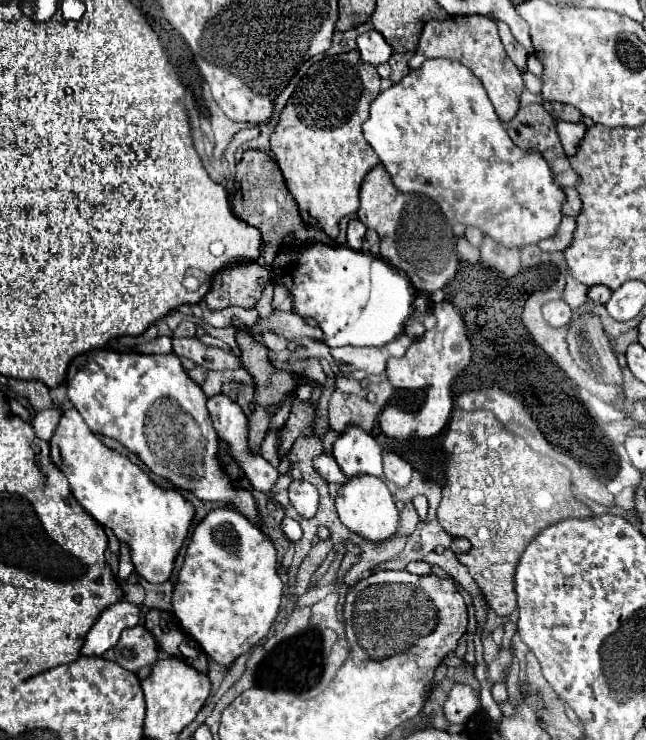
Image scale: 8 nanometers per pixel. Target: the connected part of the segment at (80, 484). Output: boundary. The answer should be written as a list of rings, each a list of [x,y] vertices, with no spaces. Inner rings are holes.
[[[76,408],[62,414],[60,424],[50,440],[52,462],[66,474],[70,490],[80,506],[102,526],[112,528],[116,536],[130,544],[136,572],[154,584],[162,584],[174,570],[174,560],[188,536],[194,518],[194,506],[176,490],[156,486],[146,472],[132,464],[126,456],[104,446],[90,432]]]

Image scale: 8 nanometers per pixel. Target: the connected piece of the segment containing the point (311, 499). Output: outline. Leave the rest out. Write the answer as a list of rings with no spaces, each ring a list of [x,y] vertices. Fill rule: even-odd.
[[[294,480],[288,488],[290,502],[302,518],[314,518],[318,510],[318,490],[306,480]]]

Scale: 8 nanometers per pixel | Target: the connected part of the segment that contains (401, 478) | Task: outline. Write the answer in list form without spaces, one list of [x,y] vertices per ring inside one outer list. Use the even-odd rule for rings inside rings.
[[[384,454],[384,476],[396,486],[408,486],[412,478],[412,466],[402,460],[398,454]]]

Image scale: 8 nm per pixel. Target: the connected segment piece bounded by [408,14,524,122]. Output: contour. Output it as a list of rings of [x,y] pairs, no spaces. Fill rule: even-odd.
[[[450,16],[446,20],[430,20],[420,36],[414,58],[408,62],[410,68],[420,68],[430,58],[450,58],[468,66],[476,78],[480,78],[486,94],[496,108],[496,114],[502,122],[512,120],[520,110],[520,94],[524,88],[522,74],[514,68],[512,60],[508,60],[504,46],[500,44],[500,36],[496,32],[496,22],[488,16]]]

